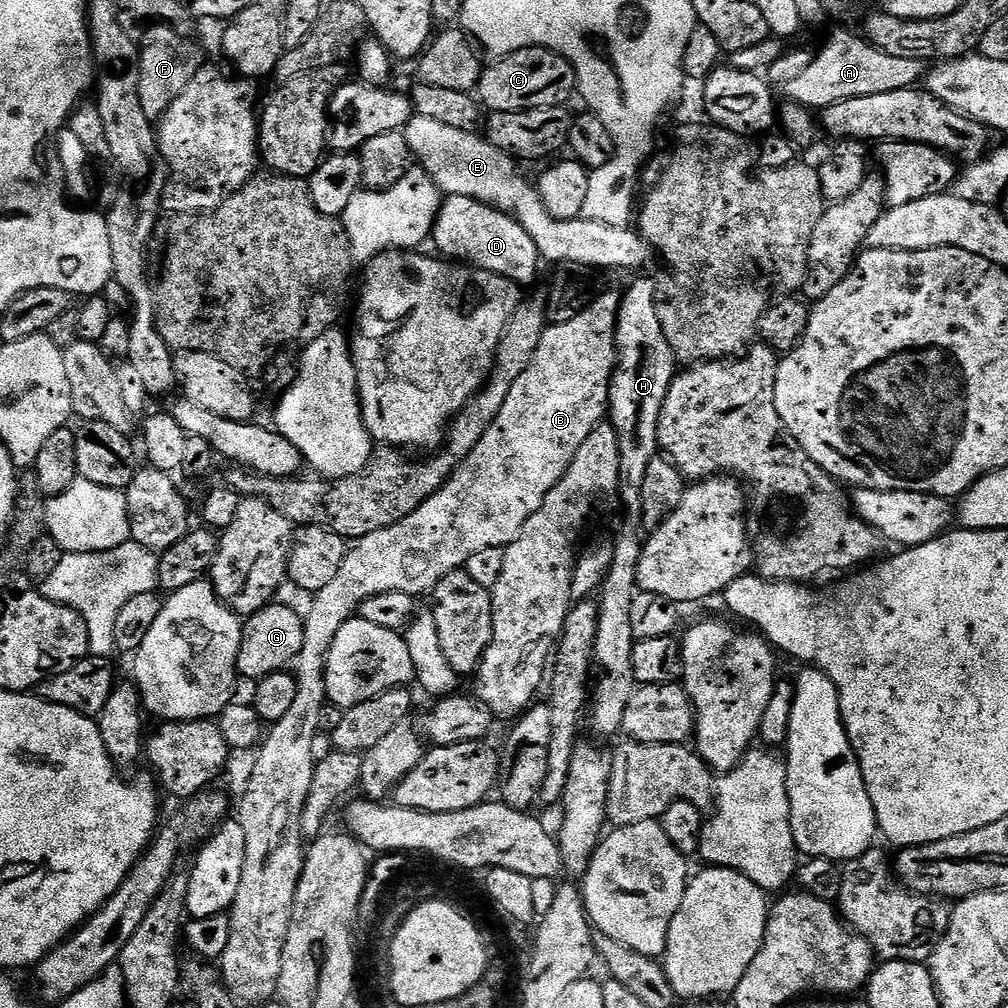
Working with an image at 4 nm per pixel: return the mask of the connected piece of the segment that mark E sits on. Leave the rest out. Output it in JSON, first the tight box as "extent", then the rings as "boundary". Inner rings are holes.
{"extent":[402,115,654,270],"boundary":[[[413,115],[402,130],[413,157],[445,193],[466,196],[483,204],[499,206],[515,216],[534,238],[536,248],[545,261],[556,264],[578,262],[589,270],[596,268],[640,268],[654,249],[639,231],[628,226],[610,226],[593,220],[555,220],[542,206],[539,191],[520,173],[521,165],[513,157],[495,148],[488,139],[476,132],[454,130],[434,118]]]}

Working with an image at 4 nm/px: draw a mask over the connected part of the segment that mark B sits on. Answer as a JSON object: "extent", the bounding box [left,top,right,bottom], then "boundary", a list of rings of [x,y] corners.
{"extent":[218,292,621,1005],"boundary":[[[604,292],[595,297],[582,314],[570,318],[570,322],[553,324],[544,329],[542,342],[526,366],[526,370],[510,386],[498,418],[482,434],[482,442],[474,446],[470,455],[453,472],[444,487],[439,488],[426,502],[422,502],[397,524],[379,528],[359,537],[356,544],[344,553],[338,575],[322,586],[322,590],[311,597],[312,605],[304,616],[304,641],[302,650],[294,661],[296,693],[290,710],[274,725],[267,729],[252,764],[244,797],[240,800],[238,819],[246,833],[246,860],[242,866],[242,882],[238,882],[238,894],[234,898],[228,921],[230,942],[218,961],[218,971],[224,977],[228,993],[241,1005],[264,1004],[276,996],[276,982],[282,966],[282,946],[286,942],[286,930],[290,926],[296,883],[304,869],[305,845],[300,845],[300,812],[312,785],[317,757],[312,756],[312,739],[322,728],[322,710],[328,691],[324,685],[324,662],[328,651],[346,621],[353,619],[360,611],[360,604],[374,594],[386,590],[402,590],[413,598],[431,593],[446,574],[463,569],[470,554],[487,548],[504,548],[512,544],[522,526],[542,506],[546,494],[566,474],[578,446],[590,438],[592,431],[605,423],[608,411],[608,388],[612,384],[612,369],[616,367],[616,319],[620,313],[621,293]]]}

